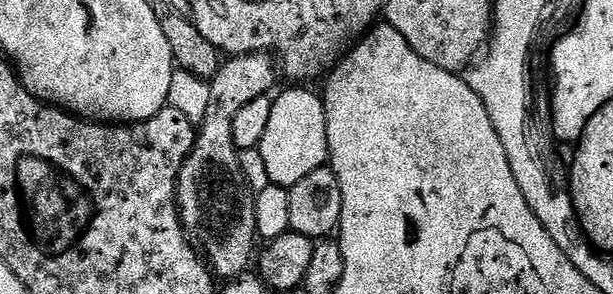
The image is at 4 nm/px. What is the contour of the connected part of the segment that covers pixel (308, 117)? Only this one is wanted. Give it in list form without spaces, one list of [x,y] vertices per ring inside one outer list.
[[[310,88],[294,89],[298,90],[286,90],[274,98],[272,116],[268,119],[264,140],[260,140],[256,151],[257,157],[262,157],[262,166],[270,177],[269,181],[283,188],[300,184],[304,176],[327,165],[330,157],[325,101],[306,90]]]

